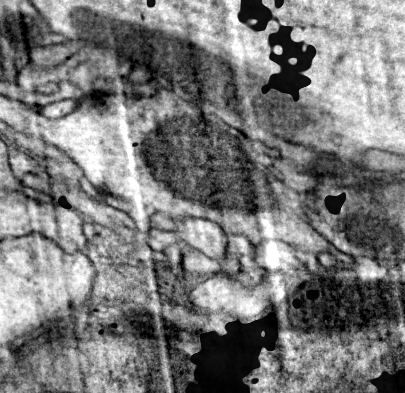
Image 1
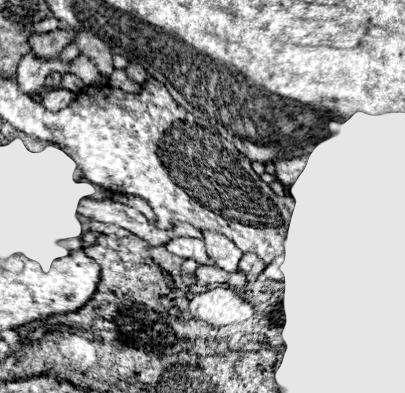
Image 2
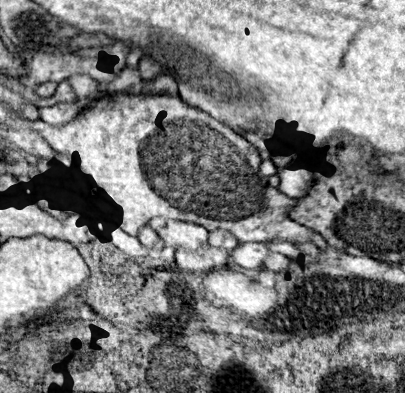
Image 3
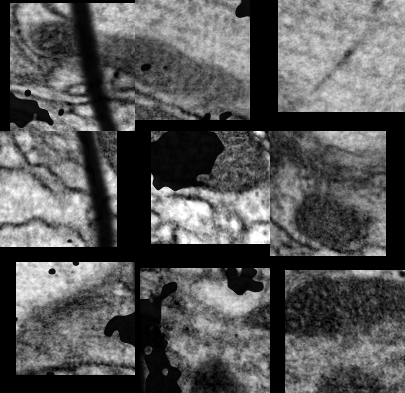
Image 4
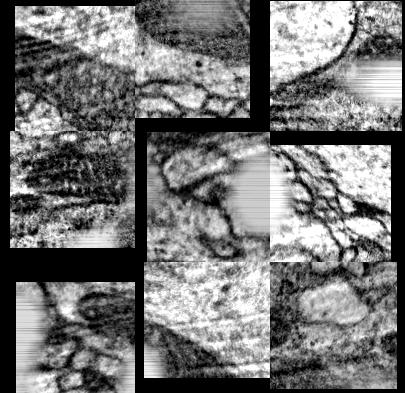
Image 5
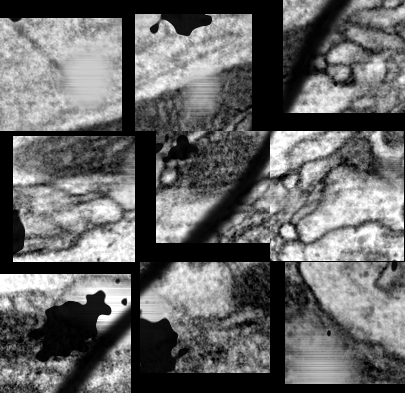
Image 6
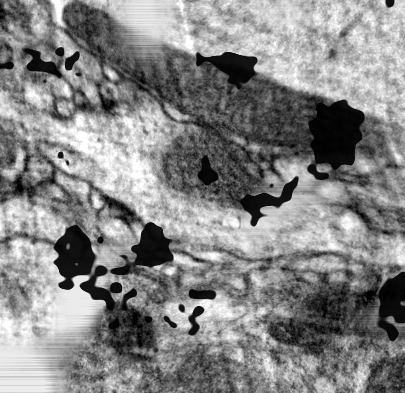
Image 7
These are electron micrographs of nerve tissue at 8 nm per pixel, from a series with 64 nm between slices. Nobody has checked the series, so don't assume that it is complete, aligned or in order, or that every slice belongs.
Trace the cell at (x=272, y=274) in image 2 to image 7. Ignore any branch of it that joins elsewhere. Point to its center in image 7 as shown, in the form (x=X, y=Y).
(x=323, y=264)

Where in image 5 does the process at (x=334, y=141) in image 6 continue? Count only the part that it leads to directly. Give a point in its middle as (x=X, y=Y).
(x=314, y=166)

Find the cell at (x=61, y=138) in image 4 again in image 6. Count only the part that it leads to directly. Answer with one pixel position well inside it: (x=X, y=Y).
(x=311, y=175)

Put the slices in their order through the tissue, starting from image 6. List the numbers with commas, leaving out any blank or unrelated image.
6, 7, 5, 2, 1, 4, 3

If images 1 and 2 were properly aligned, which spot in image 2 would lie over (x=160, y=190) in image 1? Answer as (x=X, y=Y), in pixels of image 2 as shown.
(x=175, y=193)

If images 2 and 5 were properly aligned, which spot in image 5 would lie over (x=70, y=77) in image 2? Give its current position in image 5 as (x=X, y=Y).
(x=87, y=374)

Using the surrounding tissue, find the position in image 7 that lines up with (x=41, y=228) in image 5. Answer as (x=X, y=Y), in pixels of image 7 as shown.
(x=303, y=360)

